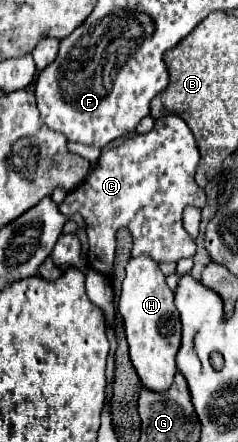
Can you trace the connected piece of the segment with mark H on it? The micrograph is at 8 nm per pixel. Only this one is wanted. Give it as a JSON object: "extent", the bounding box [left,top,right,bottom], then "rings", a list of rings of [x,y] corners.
{"extent":[119,256,181,392],"rings":[[[149,256],[131,258],[125,272],[127,276],[123,280],[119,312],[123,316],[131,362],[147,390],[167,392],[177,372],[175,354],[179,352],[181,344],[181,320],[173,304],[173,292],[165,284],[165,276],[161,274],[157,262],[153,262]]]}

